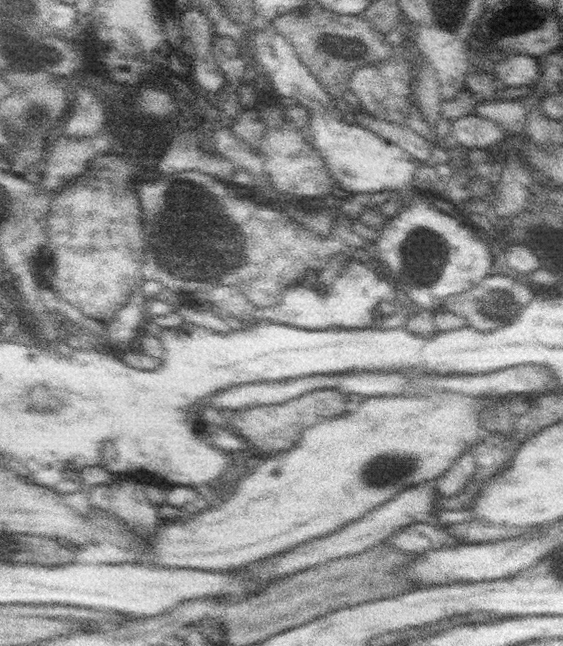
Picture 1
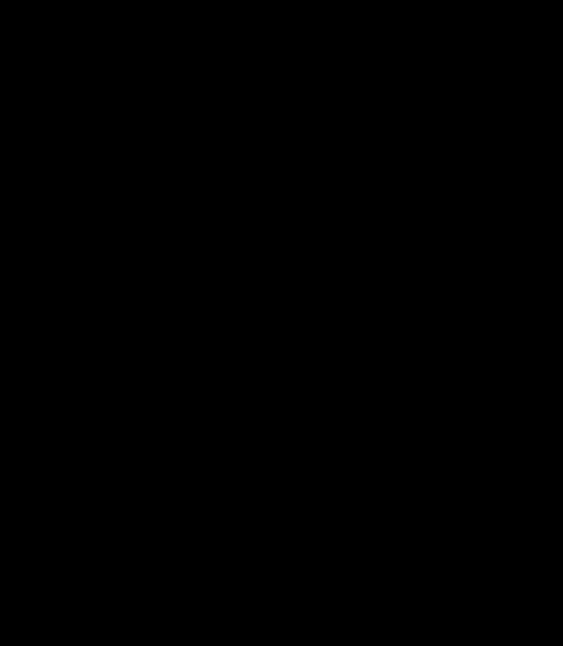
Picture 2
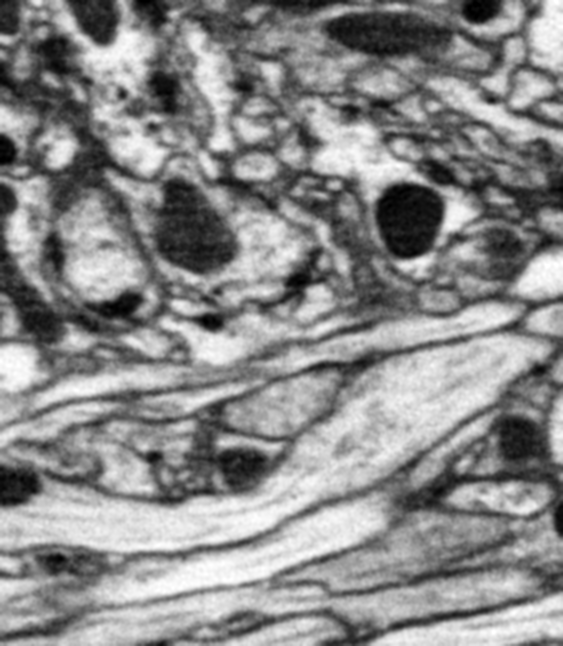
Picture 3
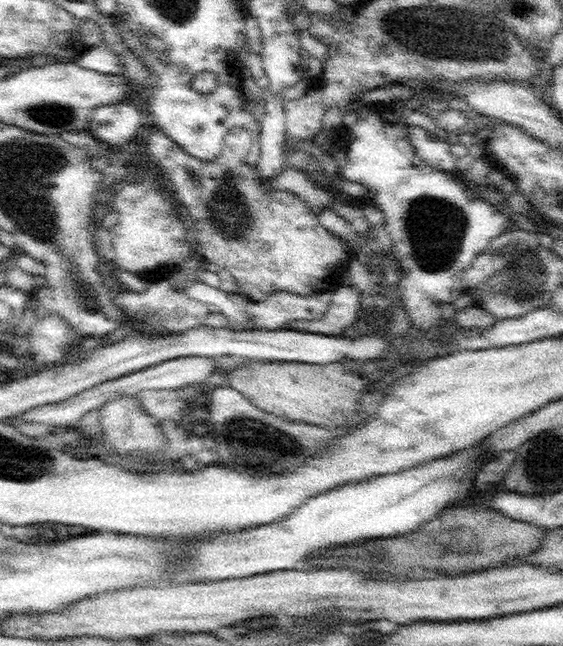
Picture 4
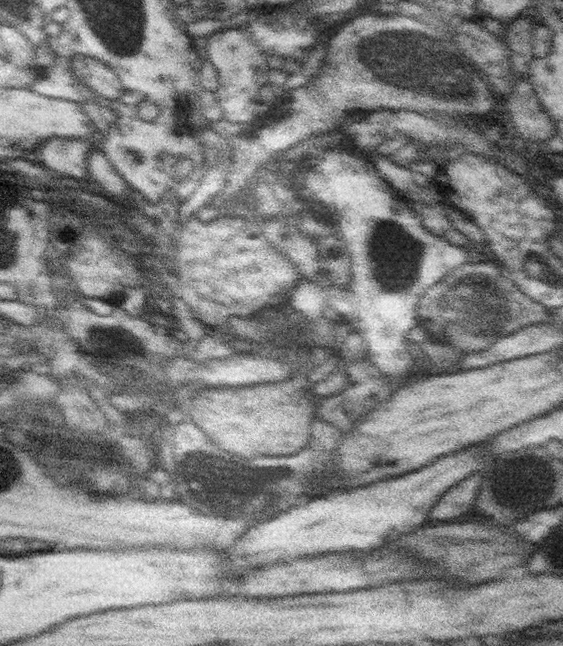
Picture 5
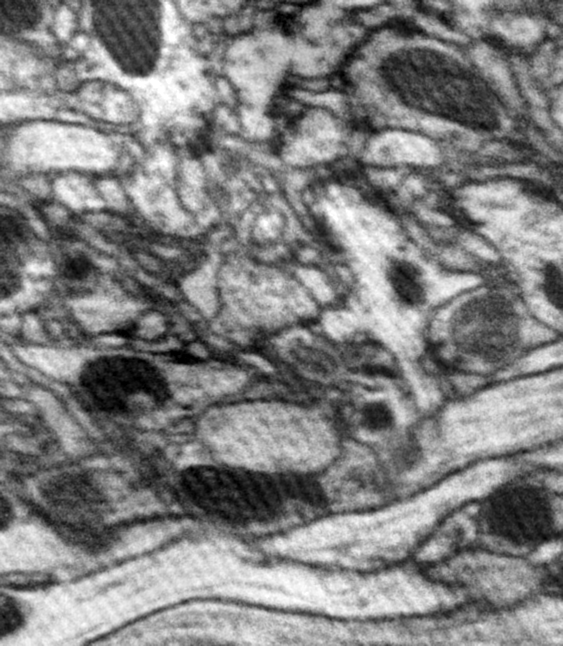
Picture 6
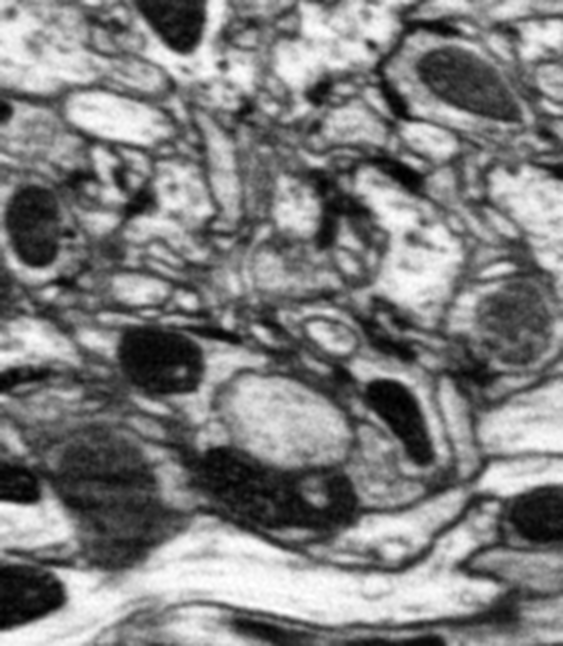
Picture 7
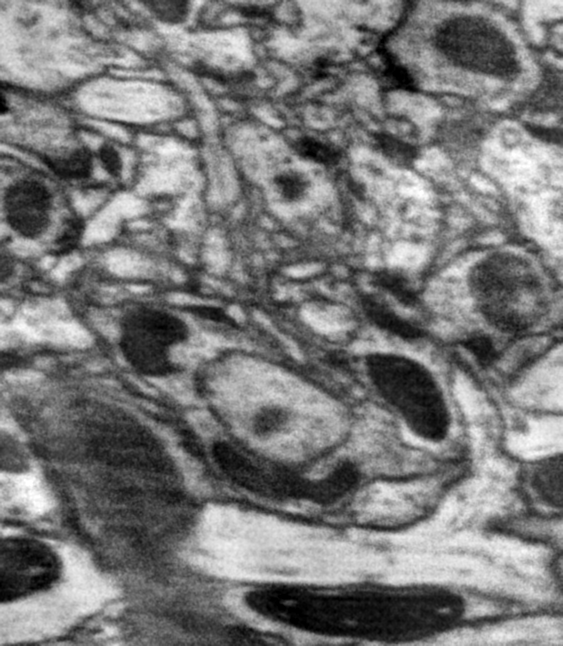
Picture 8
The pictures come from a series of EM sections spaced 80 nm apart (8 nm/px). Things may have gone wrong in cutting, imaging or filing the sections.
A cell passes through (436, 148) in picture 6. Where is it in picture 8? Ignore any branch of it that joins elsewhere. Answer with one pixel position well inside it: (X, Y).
(425, 111)

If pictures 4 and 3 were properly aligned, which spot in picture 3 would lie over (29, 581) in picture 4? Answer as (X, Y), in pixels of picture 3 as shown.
(36, 612)

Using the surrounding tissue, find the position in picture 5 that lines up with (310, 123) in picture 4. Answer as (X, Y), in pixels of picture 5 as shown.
(268, 152)

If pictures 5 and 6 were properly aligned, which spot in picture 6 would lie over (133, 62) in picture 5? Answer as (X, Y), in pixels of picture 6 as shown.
(149, 81)

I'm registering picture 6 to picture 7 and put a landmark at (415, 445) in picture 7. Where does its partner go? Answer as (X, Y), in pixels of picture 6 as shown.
(397, 453)

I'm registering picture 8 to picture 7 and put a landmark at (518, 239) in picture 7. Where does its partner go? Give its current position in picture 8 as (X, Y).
(507, 207)

